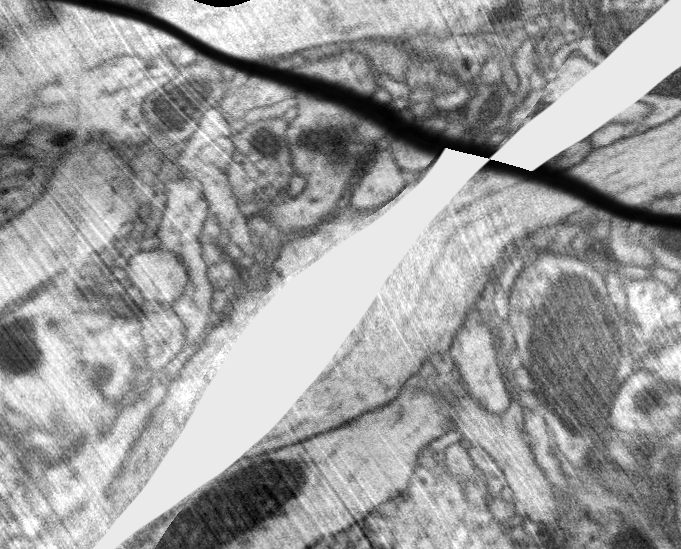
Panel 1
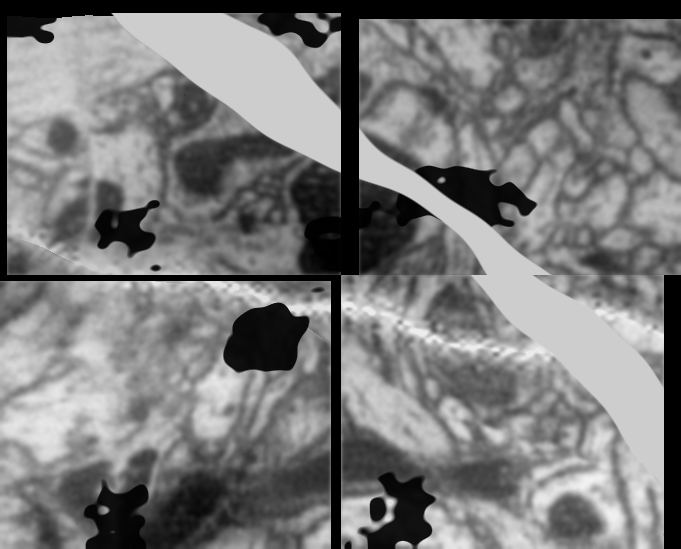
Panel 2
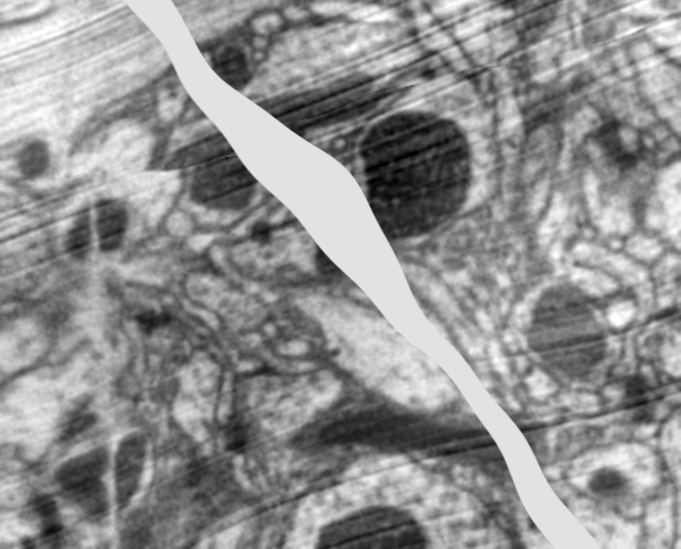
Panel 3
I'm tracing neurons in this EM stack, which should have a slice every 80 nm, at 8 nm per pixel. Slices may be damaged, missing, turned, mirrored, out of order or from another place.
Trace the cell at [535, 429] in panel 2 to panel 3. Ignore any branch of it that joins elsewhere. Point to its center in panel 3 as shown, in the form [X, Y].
[577, 402]

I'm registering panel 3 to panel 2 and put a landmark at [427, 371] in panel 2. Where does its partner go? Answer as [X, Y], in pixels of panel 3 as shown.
[519, 352]

